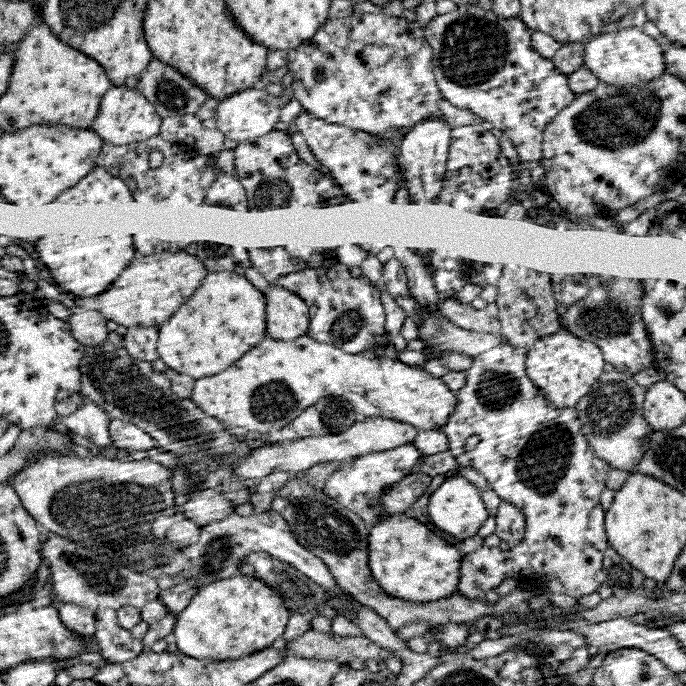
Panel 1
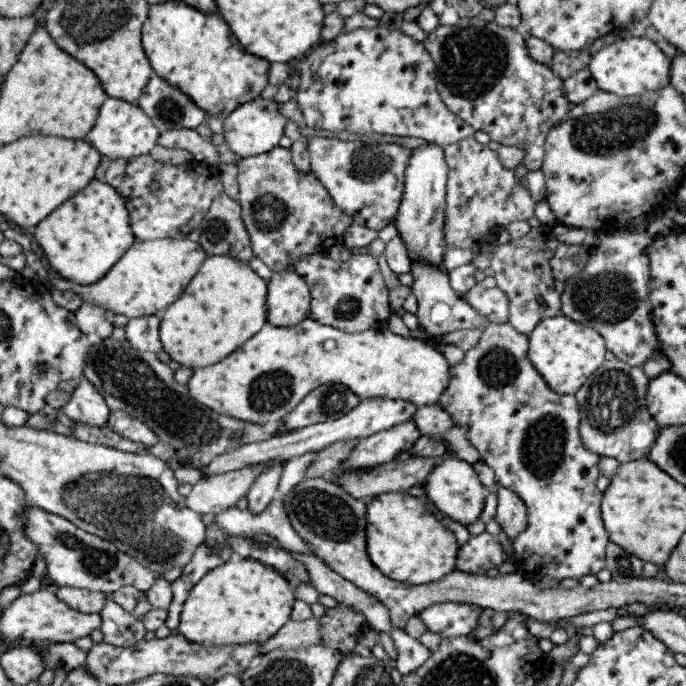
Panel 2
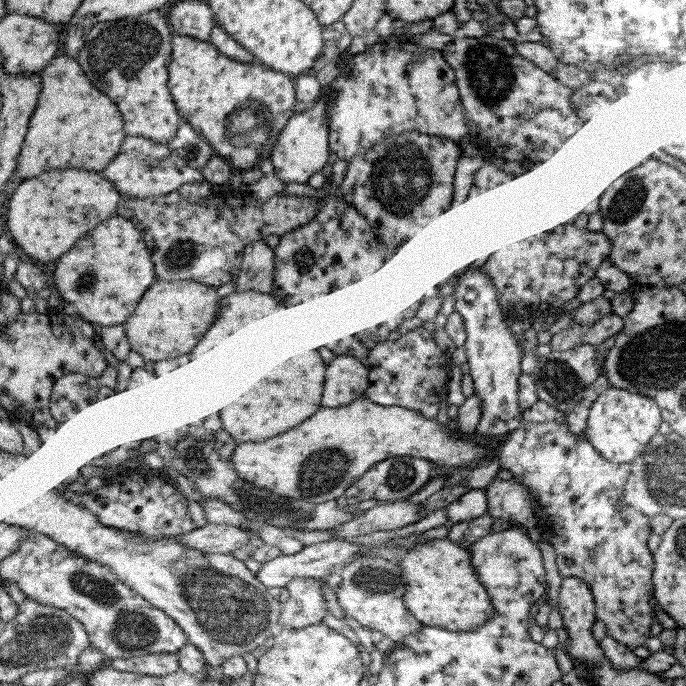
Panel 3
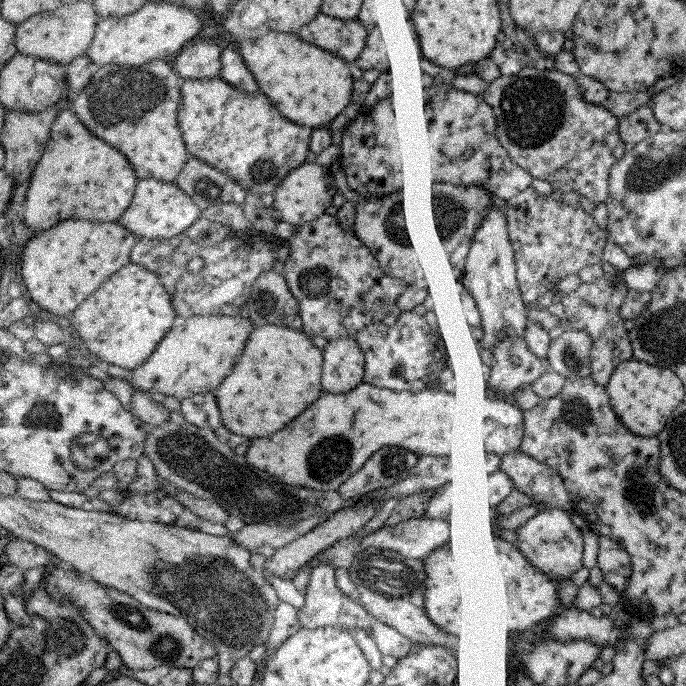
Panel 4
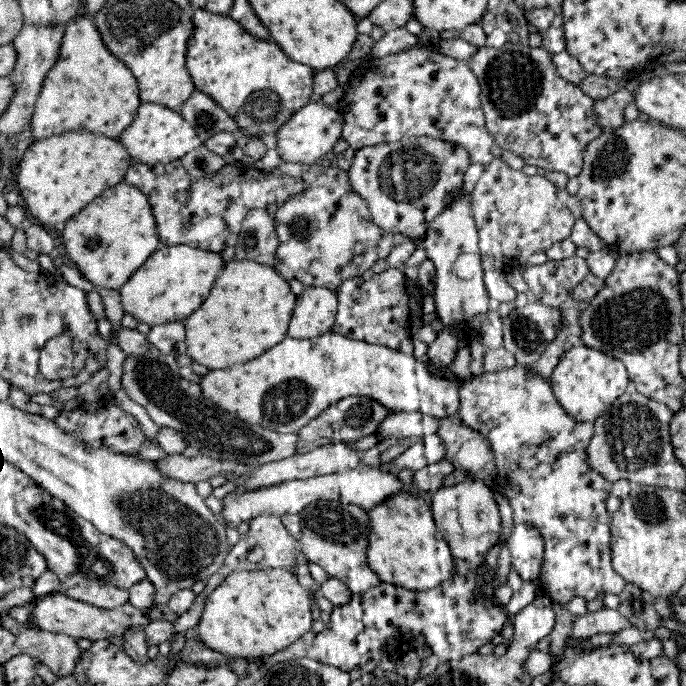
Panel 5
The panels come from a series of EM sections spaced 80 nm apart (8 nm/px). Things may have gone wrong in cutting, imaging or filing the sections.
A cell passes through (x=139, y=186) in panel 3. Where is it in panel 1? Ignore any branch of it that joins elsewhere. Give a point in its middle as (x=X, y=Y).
(x=128, y=119)

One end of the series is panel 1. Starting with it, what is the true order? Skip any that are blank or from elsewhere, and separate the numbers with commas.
1, 2, 4, 5, 3

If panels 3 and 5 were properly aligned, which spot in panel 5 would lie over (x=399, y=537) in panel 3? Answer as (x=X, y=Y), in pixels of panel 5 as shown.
(x=357, y=480)

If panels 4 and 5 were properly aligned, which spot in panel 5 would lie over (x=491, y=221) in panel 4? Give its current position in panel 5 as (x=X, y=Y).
(x=461, y=187)

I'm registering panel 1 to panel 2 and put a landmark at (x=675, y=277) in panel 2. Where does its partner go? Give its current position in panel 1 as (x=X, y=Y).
(x=674, y=296)

